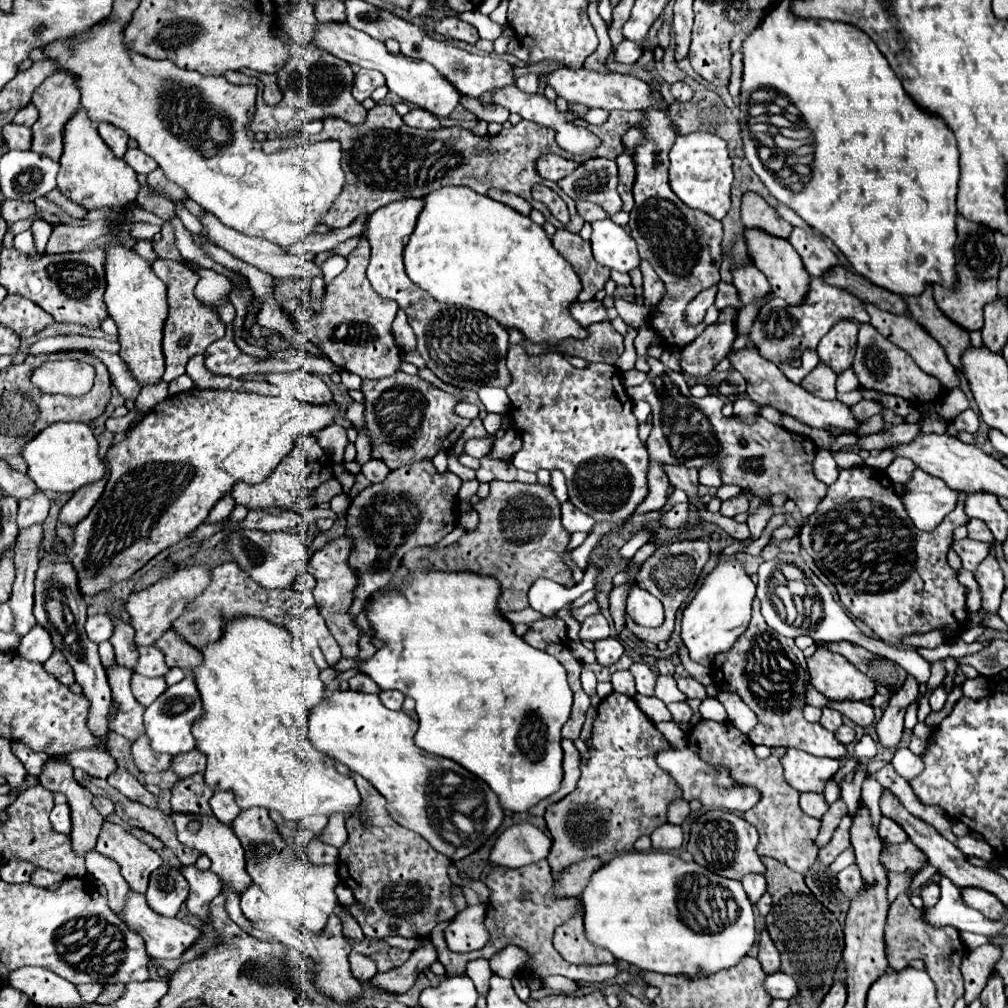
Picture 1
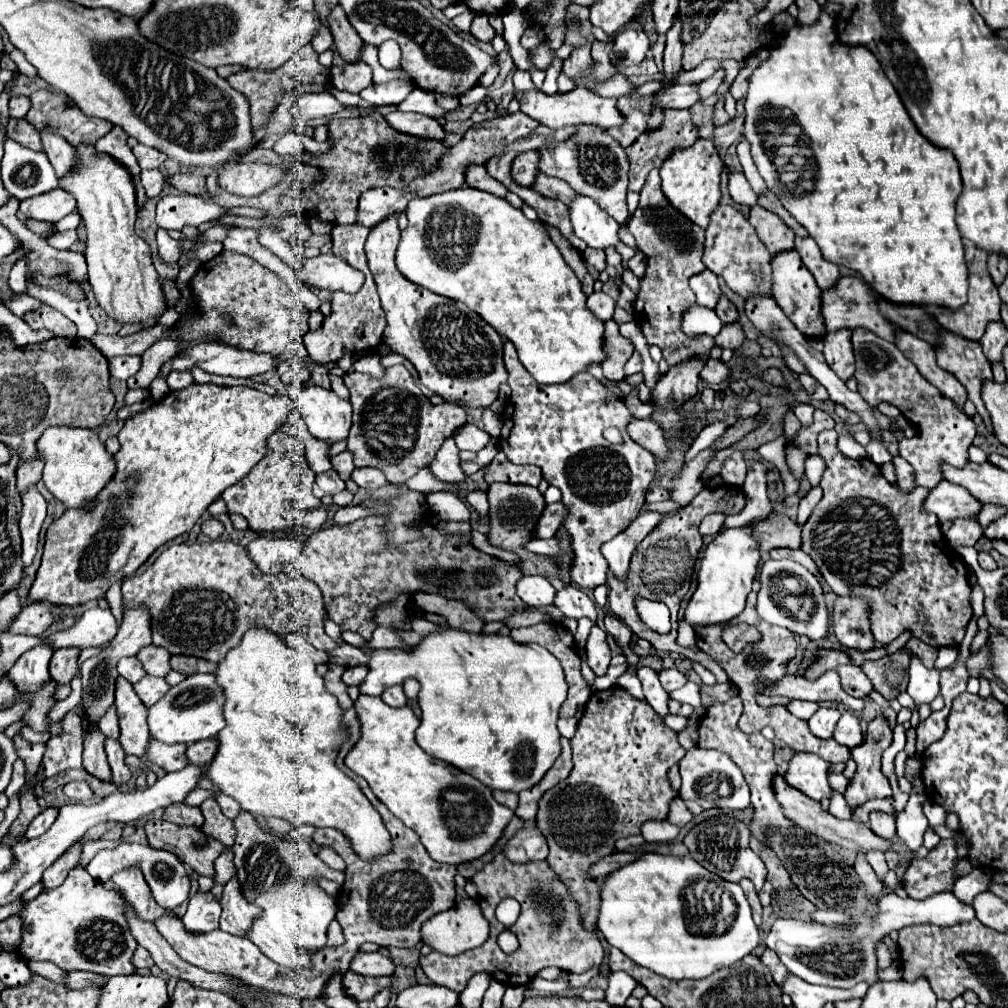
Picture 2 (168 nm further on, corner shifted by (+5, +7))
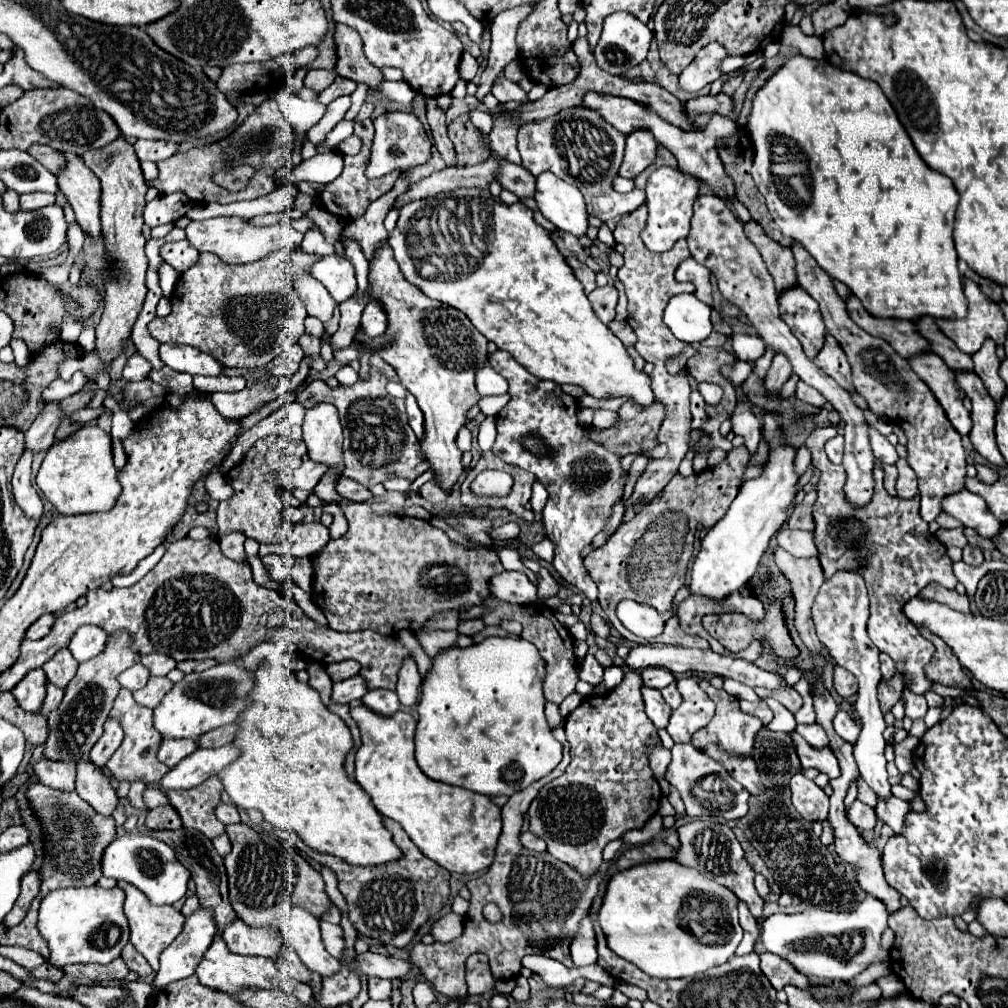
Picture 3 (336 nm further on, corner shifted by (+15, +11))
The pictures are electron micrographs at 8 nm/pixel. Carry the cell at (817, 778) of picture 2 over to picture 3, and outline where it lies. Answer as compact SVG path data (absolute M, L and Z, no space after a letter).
M797 772L791 782L791 800L795 810L809 822L813 820L825 820L829 812L829 798L827 794L809 778L803 776L803 772Z

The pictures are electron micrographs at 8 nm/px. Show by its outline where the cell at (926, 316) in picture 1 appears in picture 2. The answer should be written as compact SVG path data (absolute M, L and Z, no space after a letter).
M941 330L939 340L941 346L937 348L937 364L943 370L955 374L955 378L965 386L969 400L977 406L977 412L983 418L985 428L991 432L991 418L987 416L987 410L983 406L981 388L985 380L993 380L993 374L991 364L981 352L981 344L955 336L947 330Z

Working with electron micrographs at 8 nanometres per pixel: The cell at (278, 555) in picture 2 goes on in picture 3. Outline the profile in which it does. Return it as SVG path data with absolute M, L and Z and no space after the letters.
M269 554L261 558L263 566L271 574L273 580L287 582L291 578L291 566L293 566L293 556L281 556L281 554Z

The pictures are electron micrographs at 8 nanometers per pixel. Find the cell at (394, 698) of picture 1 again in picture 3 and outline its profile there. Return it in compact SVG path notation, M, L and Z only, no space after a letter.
M373 688L369 690L361 702L365 706L369 706L373 712L379 712L379 714L393 714L401 708L399 704L399 698L393 690L387 690L387 688Z

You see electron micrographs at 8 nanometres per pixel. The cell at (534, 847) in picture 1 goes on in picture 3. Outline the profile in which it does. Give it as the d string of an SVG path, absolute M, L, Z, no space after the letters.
M521 832L521 834L519 834L519 842L521 842L525 848L529 848L529 850L537 850L537 852L543 852L543 850L545 850L545 842L543 842L539 836L531 834L531 832Z

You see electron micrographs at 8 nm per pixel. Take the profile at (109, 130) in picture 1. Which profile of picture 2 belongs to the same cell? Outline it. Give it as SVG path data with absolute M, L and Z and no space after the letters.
M115 126L107 136L103 136L101 140L97 140L95 150L97 150L97 154L111 156L115 162L119 162L121 166L125 166L129 170L129 174L133 176L133 184L135 184L137 208L141 210L149 198L147 198L147 194L145 194L145 190L141 186L141 180L139 180L141 168L139 168L133 152L131 152L131 148L127 146L127 134L119 126Z

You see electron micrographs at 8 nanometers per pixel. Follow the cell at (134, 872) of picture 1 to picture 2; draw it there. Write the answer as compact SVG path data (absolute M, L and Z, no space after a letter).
M129 868L125 872L115 874L113 882L117 886L117 892L123 892L123 896L127 896L127 902L131 904L131 908L135 908L135 914L141 920L155 922L155 920L159 920L159 916L165 916L165 914L177 916L173 910L167 912L165 908L159 908L155 904L151 890L147 888L147 882L137 868Z

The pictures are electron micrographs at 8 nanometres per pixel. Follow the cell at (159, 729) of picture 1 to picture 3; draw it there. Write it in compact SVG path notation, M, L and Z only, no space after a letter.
M217 664L205 672L185 674L183 680L175 682L165 698L153 708L153 726L163 738L191 738L231 724L237 720L241 708L245 708L245 696L253 686L251 674L235 664Z

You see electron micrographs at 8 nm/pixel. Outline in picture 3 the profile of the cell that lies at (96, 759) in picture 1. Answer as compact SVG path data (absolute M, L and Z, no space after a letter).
M47 684L47 696L45 696L45 702L43 702L43 706L41 706L39 714L47 718L53 710L57 710L57 708L59 708L61 700L63 700L63 690L61 690L61 688L57 688L57 686L53 686L53 684Z

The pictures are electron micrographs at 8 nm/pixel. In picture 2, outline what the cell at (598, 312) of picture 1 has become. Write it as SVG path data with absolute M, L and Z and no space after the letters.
M593 292L587 298L587 306L591 308L591 312L595 312L595 316L599 316L601 320L611 320L613 312L615 312L615 300L605 294L605 292Z

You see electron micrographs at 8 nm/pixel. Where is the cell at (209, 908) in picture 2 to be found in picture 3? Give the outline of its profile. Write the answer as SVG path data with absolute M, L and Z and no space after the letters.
M199 906L191 916L185 916L181 934L161 954L161 968L153 982L155 990L165 988L165 984L173 980L195 974L195 966L199 964L205 948L209 948L215 932L217 924L211 908Z

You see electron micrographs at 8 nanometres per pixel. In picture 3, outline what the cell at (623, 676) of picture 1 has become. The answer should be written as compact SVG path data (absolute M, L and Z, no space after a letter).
M597 614L591 616L591 630L593 630L597 636L605 638L605 640L609 640L609 636L611 636L611 632L609 632L609 624L607 624L601 616L597 616Z

